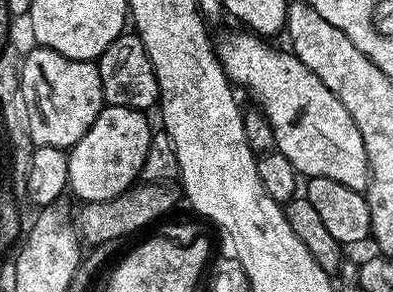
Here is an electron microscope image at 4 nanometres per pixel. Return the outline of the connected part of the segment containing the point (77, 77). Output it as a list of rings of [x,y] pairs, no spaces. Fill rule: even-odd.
[[[36,46],[23,55],[20,63],[20,83],[22,100],[26,100],[26,112],[30,120],[30,136],[33,147],[49,146],[59,150],[68,150],[86,132],[90,124],[98,120],[98,112],[106,105],[102,77],[95,61],[74,60],[62,56],[45,46]]]

